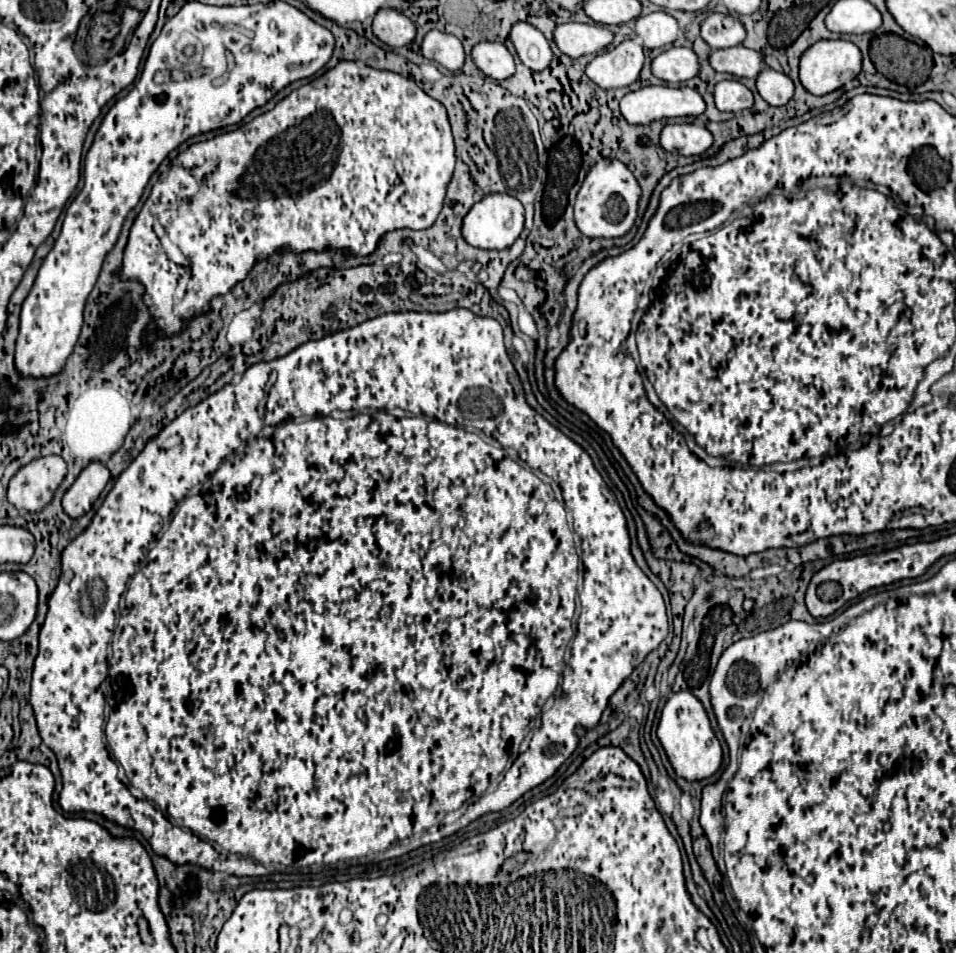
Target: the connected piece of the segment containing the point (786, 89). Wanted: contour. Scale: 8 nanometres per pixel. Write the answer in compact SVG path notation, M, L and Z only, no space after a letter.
M765 69L757 77L757 91L771 107L783 107L791 101L795 85L785 73L775 69Z

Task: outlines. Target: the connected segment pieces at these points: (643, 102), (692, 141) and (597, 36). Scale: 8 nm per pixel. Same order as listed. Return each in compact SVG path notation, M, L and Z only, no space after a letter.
M641 87L621 99L621 113L631 125L671 117L697 117L705 111L703 97L691 87Z
M671 123L663 127L661 145L669 153L693 157L705 153L713 145L713 135L701 123Z
M565 23L555 29L557 47L571 59L599 53L609 47L613 41L613 31L603 25L585 25L585 23Z

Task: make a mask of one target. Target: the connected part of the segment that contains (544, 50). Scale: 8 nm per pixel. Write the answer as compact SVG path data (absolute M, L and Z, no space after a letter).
M515 23L511 31L511 41L525 67L531 71L543 71L553 59L553 51L545 35L529 23Z

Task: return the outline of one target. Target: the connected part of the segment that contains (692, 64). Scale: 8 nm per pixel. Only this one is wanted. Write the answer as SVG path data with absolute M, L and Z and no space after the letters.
M671 47L653 59L651 69L655 77L667 83L683 83L699 75L701 63L693 49Z

